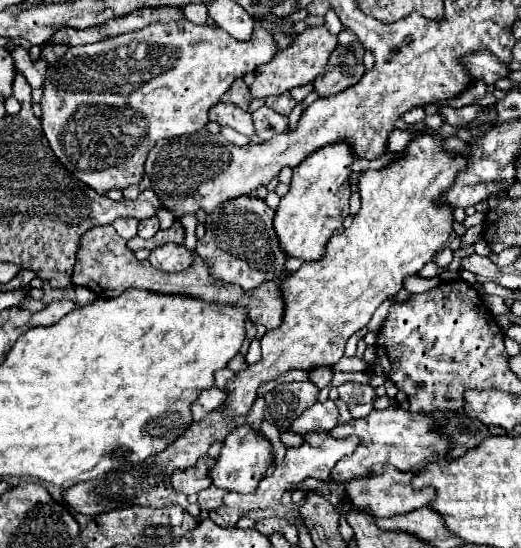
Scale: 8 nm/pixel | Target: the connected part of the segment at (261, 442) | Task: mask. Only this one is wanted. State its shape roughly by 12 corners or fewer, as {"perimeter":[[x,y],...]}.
{"perimeter":[[236,426],[212,482],[248,494],[274,462],[268,436]]}

